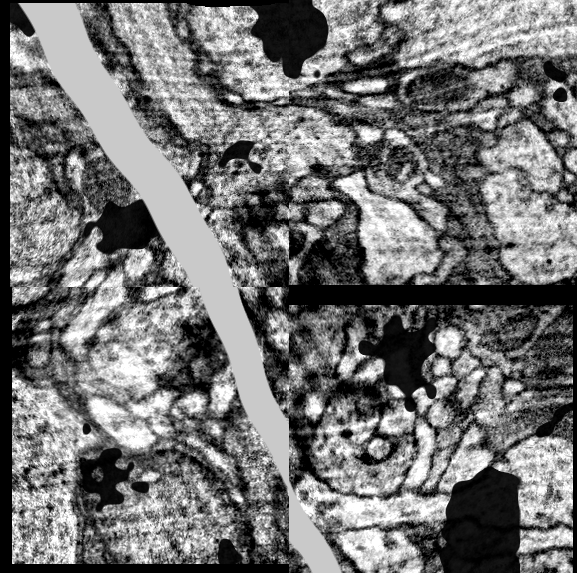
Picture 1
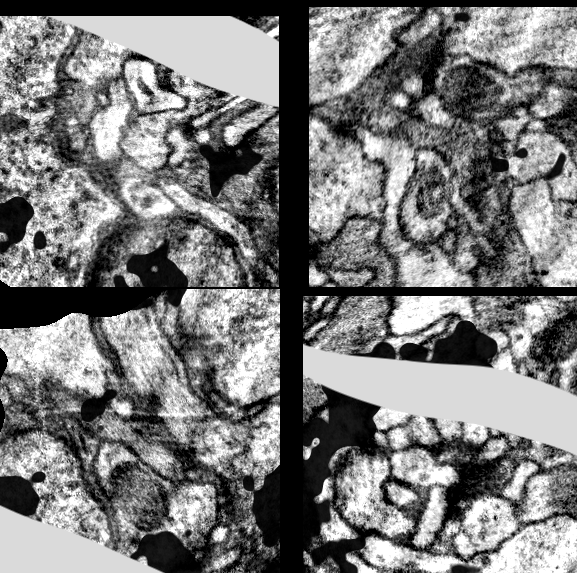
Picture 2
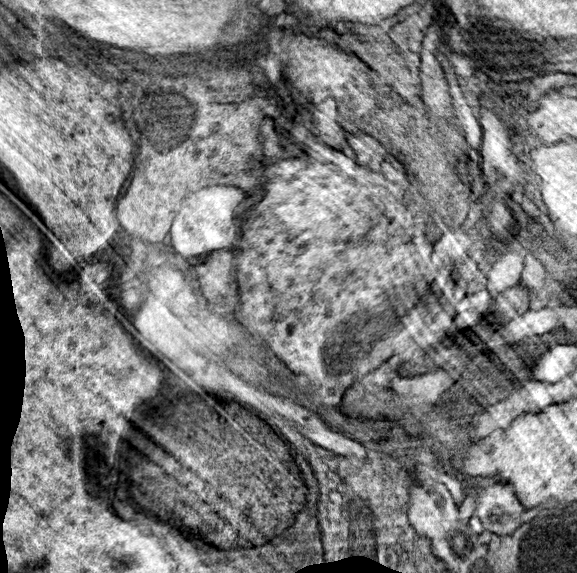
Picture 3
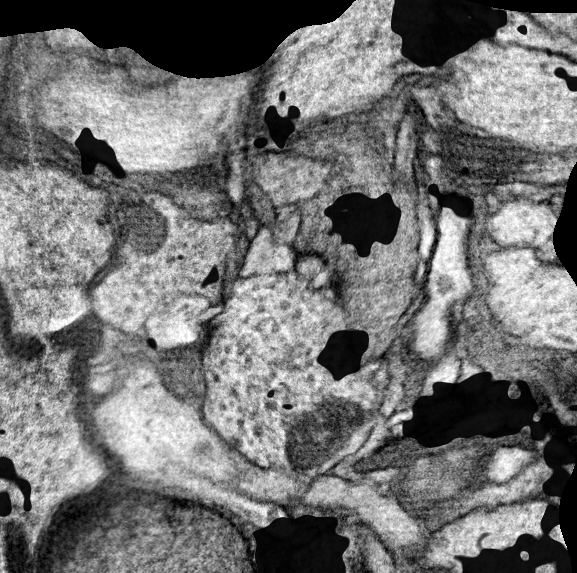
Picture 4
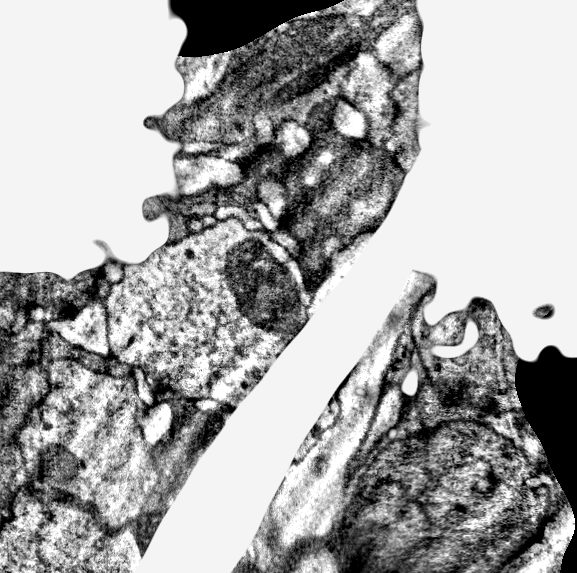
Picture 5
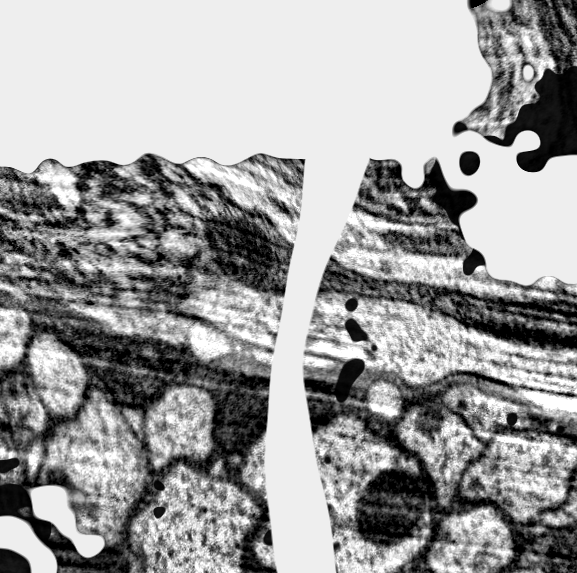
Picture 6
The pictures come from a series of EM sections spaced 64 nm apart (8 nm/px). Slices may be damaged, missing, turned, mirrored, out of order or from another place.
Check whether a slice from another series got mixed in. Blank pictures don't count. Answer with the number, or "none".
6

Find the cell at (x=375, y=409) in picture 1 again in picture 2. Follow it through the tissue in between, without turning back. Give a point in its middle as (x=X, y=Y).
(x=360, y=500)

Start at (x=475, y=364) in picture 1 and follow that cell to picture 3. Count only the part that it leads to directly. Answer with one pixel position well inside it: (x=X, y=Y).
(x=513, y=301)

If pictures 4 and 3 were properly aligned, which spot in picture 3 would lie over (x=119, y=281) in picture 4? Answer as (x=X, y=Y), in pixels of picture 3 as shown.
(x=145, y=187)

